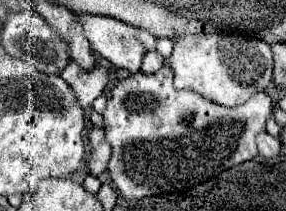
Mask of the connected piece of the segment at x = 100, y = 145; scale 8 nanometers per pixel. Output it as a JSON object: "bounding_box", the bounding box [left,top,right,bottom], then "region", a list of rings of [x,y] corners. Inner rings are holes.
{"bounding_box":[88,127,112,175],"region":[[[92,127],[88,139],[90,139],[90,145],[92,145],[92,153],[90,153],[90,159],[88,159],[88,169],[90,169],[92,175],[100,175],[108,167],[108,161],[110,161],[110,155],[112,155],[112,147],[106,141],[104,129]]]}

